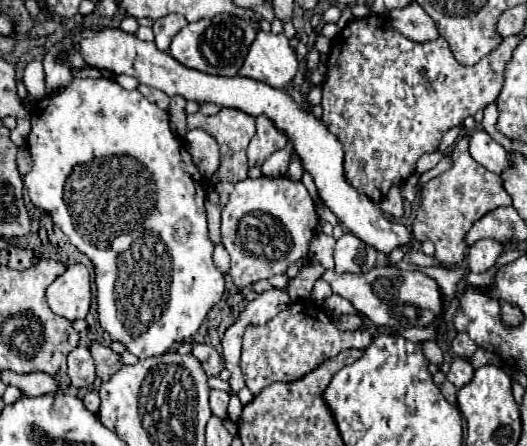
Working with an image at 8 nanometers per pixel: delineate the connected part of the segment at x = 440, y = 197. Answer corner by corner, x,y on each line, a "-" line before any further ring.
464,134
452,154
452,168
432,180
428,180
420,190
420,206
416,212
416,218
412,222
412,238
414,242
422,244
426,240
434,242
436,246
436,260
444,268
460,266
466,258
466,240
464,236
472,228
476,220
480,220
486,212
498,208
498,206
510,206
510,194
504,190
502,178
484,166
480,166
468,152
470,136

